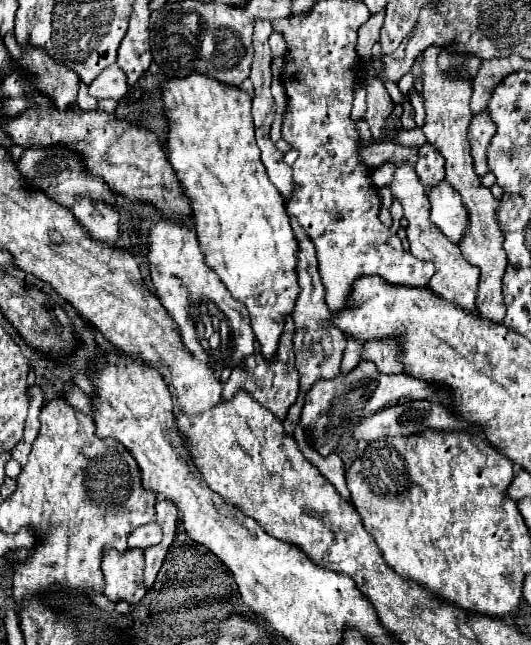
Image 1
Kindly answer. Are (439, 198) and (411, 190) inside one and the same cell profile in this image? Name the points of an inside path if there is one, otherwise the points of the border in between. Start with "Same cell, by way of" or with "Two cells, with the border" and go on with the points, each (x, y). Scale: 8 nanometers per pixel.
Two cells, with the border (427, 188), (427, 197), (430, 199), (431, 204), (430, 218), (432, 222), (455, 245), (459, 245)

